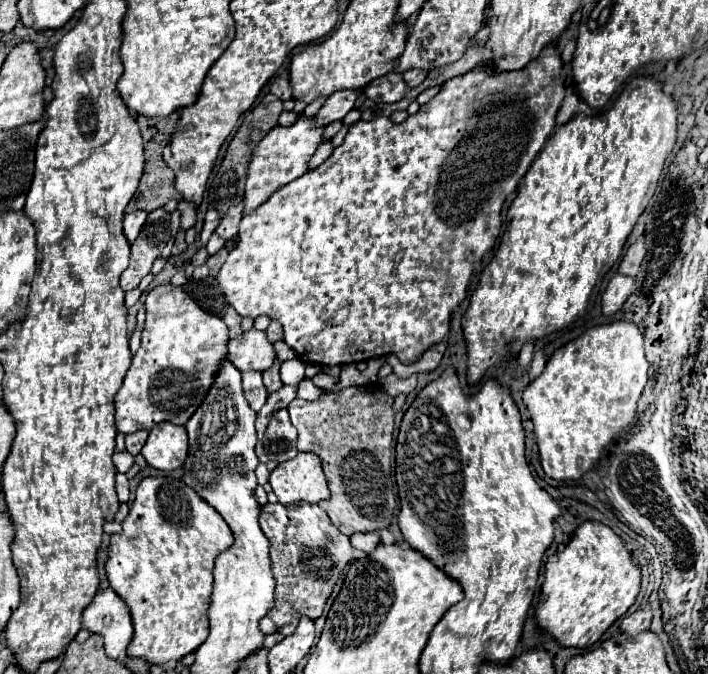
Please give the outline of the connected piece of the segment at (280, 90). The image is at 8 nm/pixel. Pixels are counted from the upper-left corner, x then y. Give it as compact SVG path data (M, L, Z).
M277 76L277 78L271 82L271 94L275 94L279 100L291 100L291 86L289 86L289 80Z

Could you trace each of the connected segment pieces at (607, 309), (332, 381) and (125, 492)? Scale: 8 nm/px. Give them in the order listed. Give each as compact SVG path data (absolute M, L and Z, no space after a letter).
M617 274L609 280L607 290L603 294L603 314L605 316L613 316L621 310L621 306L625 304L625 300L631 296L635 286L635 278Z
M317 372L311 380L313 380L313 384L315 384L317 388L321 388L321 390L331 390L331 388L337 384L337 378L333 378L333 376L329 376L329 374L323 374L323 372Z
M117 474L117 494L119 494L119 502L129 500L129 480L125 474Z

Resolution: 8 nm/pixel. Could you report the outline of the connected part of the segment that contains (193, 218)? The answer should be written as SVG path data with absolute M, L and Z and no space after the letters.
M181 200L179 206L177 206L177 210L181 212L181 228L183 228L183 230L193 228L195 222L197 222L197 208L193 206L193 202Z

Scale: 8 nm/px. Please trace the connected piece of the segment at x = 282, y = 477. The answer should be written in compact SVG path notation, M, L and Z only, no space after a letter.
M299 452L293 460L279 464L271 472L269 482L281 504L319 502L329 498L321 460L313 452Z

